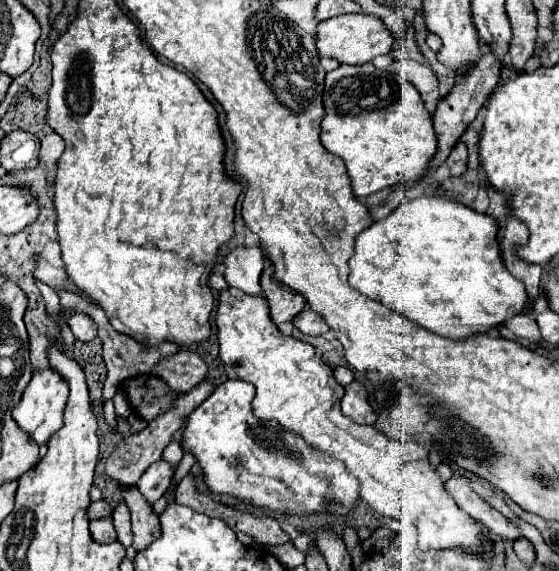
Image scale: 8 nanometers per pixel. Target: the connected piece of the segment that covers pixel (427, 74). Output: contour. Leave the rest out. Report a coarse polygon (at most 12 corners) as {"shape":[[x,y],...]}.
{"shape":[[394,60],[388,70],[420,94],[438,88],[436,74],[414,60]]}

